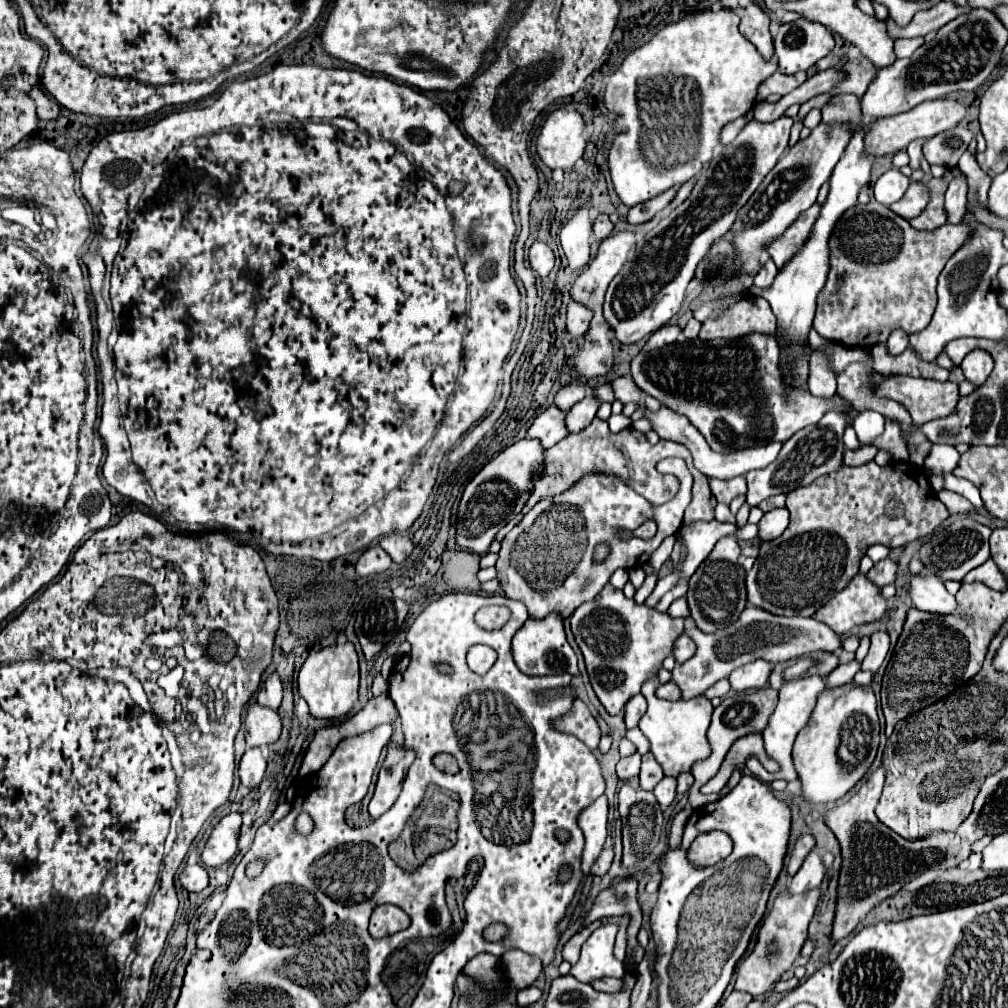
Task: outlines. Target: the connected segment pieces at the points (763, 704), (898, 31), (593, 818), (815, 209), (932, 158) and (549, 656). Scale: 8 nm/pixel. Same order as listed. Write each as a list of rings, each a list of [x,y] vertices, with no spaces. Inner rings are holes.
[[[767,686],[767,688],[761,688],[761,690],[755,690],[755,692],[751,692],[751,694],[747,694],[747,692],[729,694],[727,698],[721,700],[721,704],[719,704],[719,706],[715,708],[715,712],[713,712],[711,728],[709,728],[709,734],[707,734],[713,752],[711,752],[711,756],[709,756],[705,762],[697,762],[697,766],[693,766],[695,784],[693,784],[691,790],[689,790],[689,803],[693,806],[694,810],[705,806],[705,804],[719,800],[717,797],[702,795],[699,788],[701,788],[707,780],[711,780],[713,774],[717,774],[719,764],[723,762],[727,750],[731,748],[731,744],[733,744],[737,738],[741,738],[741,736],[745,736],[745,734],[751,734],[751,732],[761,732],[761,730],[767,726],[769,716],[773,714],[775,706],[777,706],[777,690],[773,690],[773,688],[769,688],[769,686]]]
[[[939,2],[935,8],[931,10],[923,10],[923,12],[917,12],[913,16],[913,22],[909,22],[909,26],[897,26],[893,20],[885,20],[887,24],[887,32],[889,32],[889,38],[897,40],[897,38],[913,38],[913,36],[927,36],[929,32],[933,30],[939,30],[941,26],[945,26],[947,22],[953,20],[953,16],[959,16],[963,12],[969,12],[971,8],[965,6],[965,8],[959,8],[955,6],[953,2]]]
[[[599,796],[587,810],[579,816],[579,826],[585,832],[585,850],[581,860],[581,870],[585,876],[591,874],[591,866],[603,850],[607,838],[607,796]]]
[[[813,204],[805,214],[801,214],[801,218],[797,218],[797,222],[793,222],[793,226],[777,242],[773,242],[773,246],[769,246],[767,252],[777,268],[783,268],[803,248],[805,238],[809,238],[811,228],[819,218],[819,210],[821,204]]]
[[[957,126],[953,130],[947,130],[929,138],[923,144],[923,154],[929,164],[953,168],[957,166],[961,154],[967,150],[971,140],[973,140],[973,132],[963,126]]]
[[[555,612],[547,614],[541,620],[527,618],[527,622],[512,639],[512,653],[519,670],[529,676],[545,676],[545,674],[561,674],[561,672],[569,672],[571,676],[577,674],[577,656],[565,638],[563,616]]]

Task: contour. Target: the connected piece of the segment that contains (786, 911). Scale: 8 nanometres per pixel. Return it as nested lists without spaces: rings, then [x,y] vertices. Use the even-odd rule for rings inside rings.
[[[811,890],[809,894],[799,894],[799,896],[789,896],[787,892],[781,892],[777,896],[773,910],[769,910],[761,922],[753,952],[741,958],[737,966],[735,990],[749,992],[751,996],[761,996],[773,988],[773,984],[781,978],[781,974],[789,970],[793,966],[793,960],[799,956],[817,902],[819,902],[819,890]]]

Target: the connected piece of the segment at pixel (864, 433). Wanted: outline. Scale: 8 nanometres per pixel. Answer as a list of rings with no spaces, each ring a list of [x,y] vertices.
[[[865,410],[855,418],[853,428],[855,428],[861,444],[873,444],[873,440],[877,436],[881,436],[885,430],[885,418],[879,412]]]

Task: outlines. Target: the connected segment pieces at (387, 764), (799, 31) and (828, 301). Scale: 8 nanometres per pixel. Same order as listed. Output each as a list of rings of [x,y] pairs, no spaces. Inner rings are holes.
[[[389,744],[387,758],[379,770],[375,794],[369,802],[371,818],[379,818],[383,812],[387,812],[395,804],[411,762],[413,762],[413,752],[397,748],[395,744]]]
[[[799,18],[795,22],[787,22],[779,26],[779,34],[775,36],[775,54],[779,58],[779,70],[783,74],[795,74],[799,70],[809,70],[817,60],[827,56],[833,50],[833,34],[819,22],[811,22]]]
[[[875,200],[845,210],[829,238],[829,274],[827,284],[817,296],[813,328],[819,336],[849,348],[871,348],[877,342],[887,342],[895,329],[905,330],[907,334],[923,330],[937,306],[937,278],[945,262],[969,240],[969,234],[971,230],[965,224],[943,224],[935,232],[919,232],[905,218]]]

